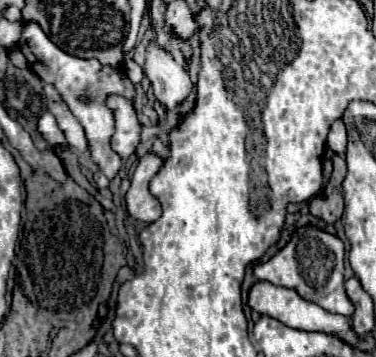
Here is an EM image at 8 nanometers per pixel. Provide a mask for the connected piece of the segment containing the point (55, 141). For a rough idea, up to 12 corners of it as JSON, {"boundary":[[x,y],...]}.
{"boundary":[[44,112],[38,130],[56,154],[66,144],[54,116]]}

